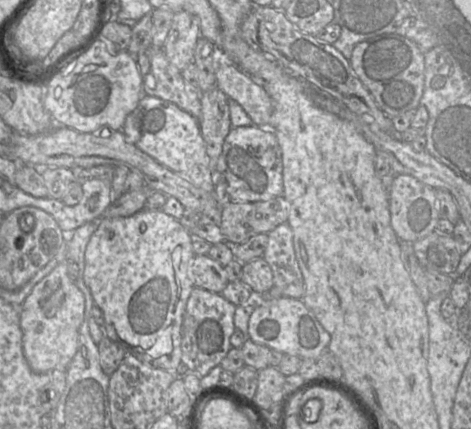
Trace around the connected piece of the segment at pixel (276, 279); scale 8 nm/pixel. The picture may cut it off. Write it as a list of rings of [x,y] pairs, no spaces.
[[[283,223],[268,233],[263,258],[271,267],[274,285],[281,290],[283,296],[302,299],[305,293],[305,283],[295,255],[293,232],[288,223]]]

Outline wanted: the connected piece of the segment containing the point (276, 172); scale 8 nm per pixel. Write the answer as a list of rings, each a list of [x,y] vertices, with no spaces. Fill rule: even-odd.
[[[254,124],[231,128],[215,165],[215,175],[226,181],[227,192],[232,202],[268,201],[283,196],[282,173],[282,152],[272,130],[262,130]]]

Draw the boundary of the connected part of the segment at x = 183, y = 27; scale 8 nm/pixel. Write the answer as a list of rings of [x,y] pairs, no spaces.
[[[186,11],[174,13],[163,50],[169,61],[180,71],[193,63],[195,46],[199,37],[198,16]]]

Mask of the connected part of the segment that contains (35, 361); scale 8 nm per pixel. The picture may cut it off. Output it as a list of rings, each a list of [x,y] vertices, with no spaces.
[[[62,261],[26,297],[19,309],[23,355],[36,373],[66,369],[79,346],[79,330],[84,320],[85,298],[69,278],[68,261]]]

